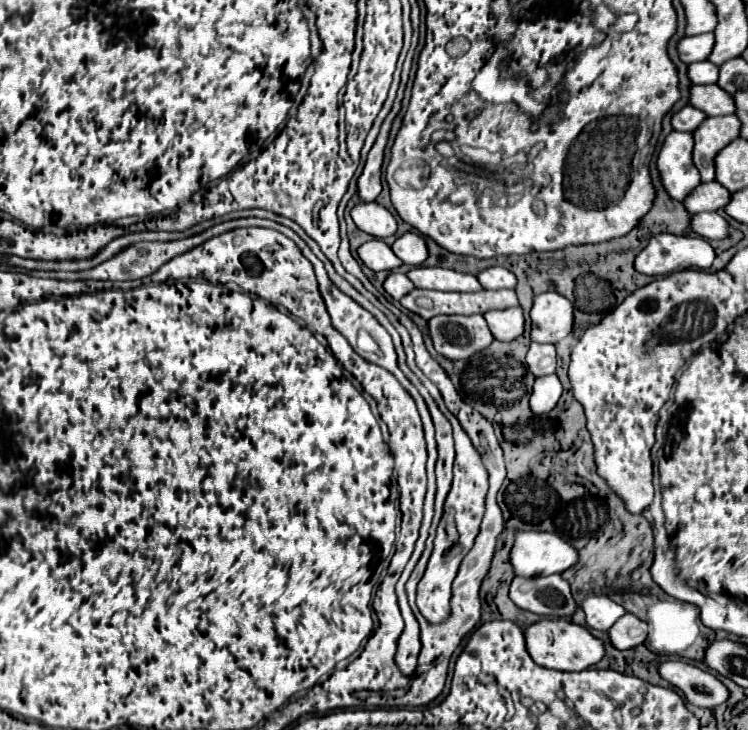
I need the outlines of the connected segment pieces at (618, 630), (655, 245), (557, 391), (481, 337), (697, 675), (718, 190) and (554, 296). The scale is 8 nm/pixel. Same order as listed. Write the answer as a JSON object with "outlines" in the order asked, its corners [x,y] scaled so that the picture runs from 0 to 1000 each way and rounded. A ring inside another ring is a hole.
{"outlines":[[[[838,840],[833,842],[817,862],[814,862],[814,875],[825,889],[846,889],[857,881],[862,881],[868,867],[868,856],[849,842]]],[[[897,319],[876,322],[852,349],[849,368],[860,377],[892,377],[908,366],[945,368],[956,355],[956,344],[940,325],[908,325]]],[[[729,514],[729,516],[718,516],[715,527],[713,527],[713,538],[710,538],[710,560],[715,568],[726,568],[734,566],[747,544],[753,538],[750,522],[745,514]]],[[[584,432],[574,437],[574,453],[582,481],[600,495],[627,492],[662,467],[646,432]]],[[[889,905],[881,914],[884,927],[908,941],[929,968],[953,971],[975,958],[975,944],[951,922],[937,919],[916,905]]],[[[959,248],[953,251],[937,251],[937,256],[932,256],[932,262],[926,262],[926,267],[921,267],[921,273],[916,273],[916,284],[921,286],[921,292],[940,292],[940,289],[964,289],[969,286],[969,281],[977,275],[977,264]]],[[[723,401],[710,423],[710,467],[747,470],[766,453],[766,418],[747,401]]]]}

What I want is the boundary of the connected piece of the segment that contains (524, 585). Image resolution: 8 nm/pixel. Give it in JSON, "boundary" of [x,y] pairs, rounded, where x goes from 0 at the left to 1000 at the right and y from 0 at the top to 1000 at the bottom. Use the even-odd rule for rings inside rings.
{"boundary":[[[734,788],[734,790],[689,790],[683,799],[683,810],[680,810],[683,823],[710,840],[726,842],[726,845],[763,845],[771,834],[769,821],[763,815],[761,799],[750,790],[750,788]]]}

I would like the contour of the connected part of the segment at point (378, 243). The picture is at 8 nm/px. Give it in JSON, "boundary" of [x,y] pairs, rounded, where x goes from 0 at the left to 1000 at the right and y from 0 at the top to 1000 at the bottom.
{"boundary":[[[509,327],[485,333],[477,347],[496,371],[523,371],[523,368],[536,366],[536,355]]]}

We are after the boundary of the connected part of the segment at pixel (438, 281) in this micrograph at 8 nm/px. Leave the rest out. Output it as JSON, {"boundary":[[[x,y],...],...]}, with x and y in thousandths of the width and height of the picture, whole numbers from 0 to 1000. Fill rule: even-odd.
{"boundary":[[[555,366],[544,374],[560,396],[584,396],[584,399],[614,399],[614,401],[632,401],[643,399],[643,388],[632,377],[611,374],[592,366]]]}

